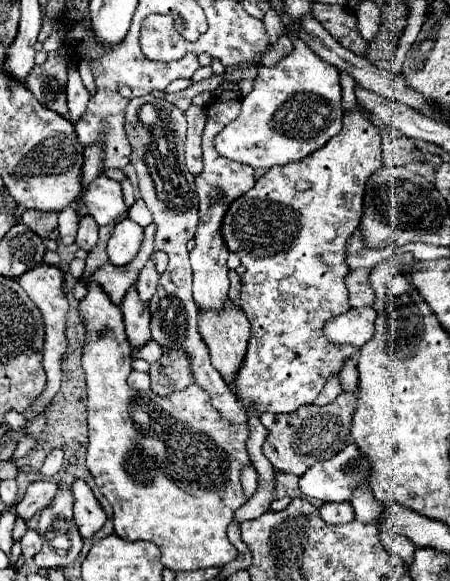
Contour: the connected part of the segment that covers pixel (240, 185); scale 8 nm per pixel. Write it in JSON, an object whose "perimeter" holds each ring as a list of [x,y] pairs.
{"perimeter":[[[211,100],[207,104],[207,126],[203,132],[203,172],[201,176],[195,178],[195,186],[197,186],[197,196],[199,196],[199,226],[195,232],[195,248],[189,254],[191,260],[191,268],[193,268],[193,298],[197,302],[197,306],[201,310],[215,310],[221,312],[227,304],[229,304],[229,278],[227,278],[227,246],[223,244],[221,238],[221,220],[225,210],[229,208],[229,204],[241,196],[243,192],[247,192],[253,184],[253,168],[245,166],[245,164],[235,164],[231,160],[223,160],[223,156],[219,156],[215,152],[213,146],[213,138],[217,136],[217,132],[221,132],[231,120],[237,118],[239,114],[239,100],[235,102],[215,102]]]}

